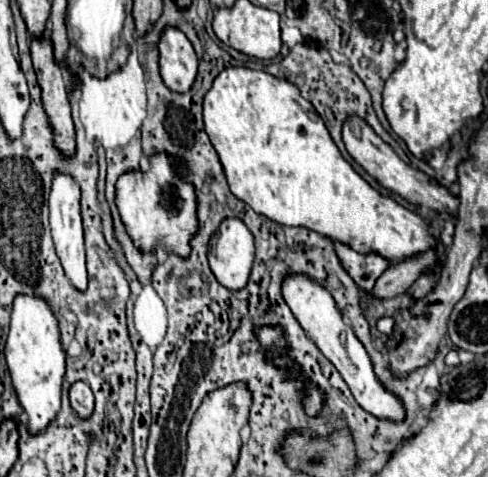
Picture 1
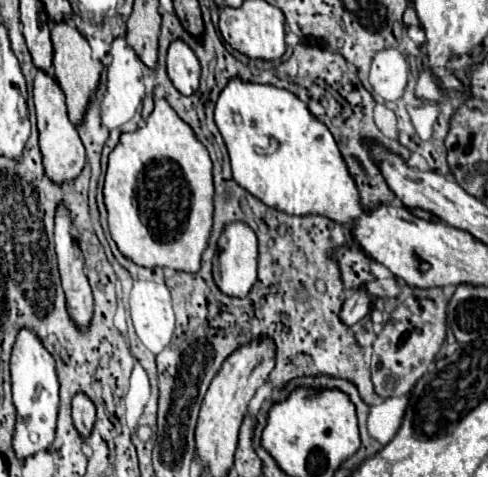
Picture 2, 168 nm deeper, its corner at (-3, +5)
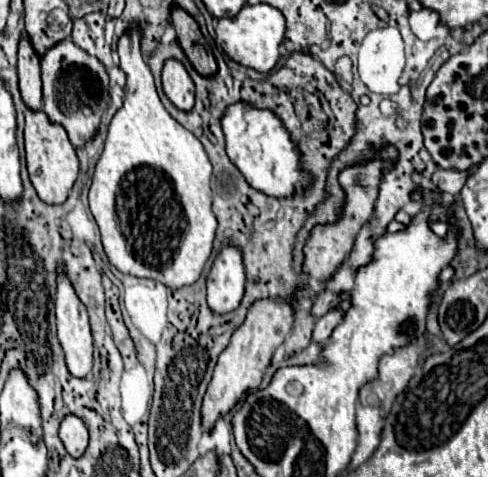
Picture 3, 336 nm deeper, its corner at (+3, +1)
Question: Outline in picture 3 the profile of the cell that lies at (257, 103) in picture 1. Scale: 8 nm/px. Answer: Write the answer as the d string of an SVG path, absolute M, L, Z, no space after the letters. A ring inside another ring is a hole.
M240 100L226 106L220 122L226 138L226 154L248 186L272 198L290 198L312 186L312 174L302 166L298 144L290 138L284 122L272 110L256 108L254 104Z

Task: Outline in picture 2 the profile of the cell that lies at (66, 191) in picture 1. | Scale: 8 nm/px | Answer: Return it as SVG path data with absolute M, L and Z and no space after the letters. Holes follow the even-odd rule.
M60 204L56 212L56 254L58 254L58 268L62 278L62 288L66 294L66 306L68 314L76 328L88 328L92 320L92 292L84 274L84 260L80 246L76 244L74 236L70 234L72 220L66 208Z

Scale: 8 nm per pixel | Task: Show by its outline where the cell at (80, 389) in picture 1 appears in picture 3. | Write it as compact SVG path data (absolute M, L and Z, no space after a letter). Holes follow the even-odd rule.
M68 414L60 424L60 440L72 456L82 456L88 446L88 428L82 418Z

